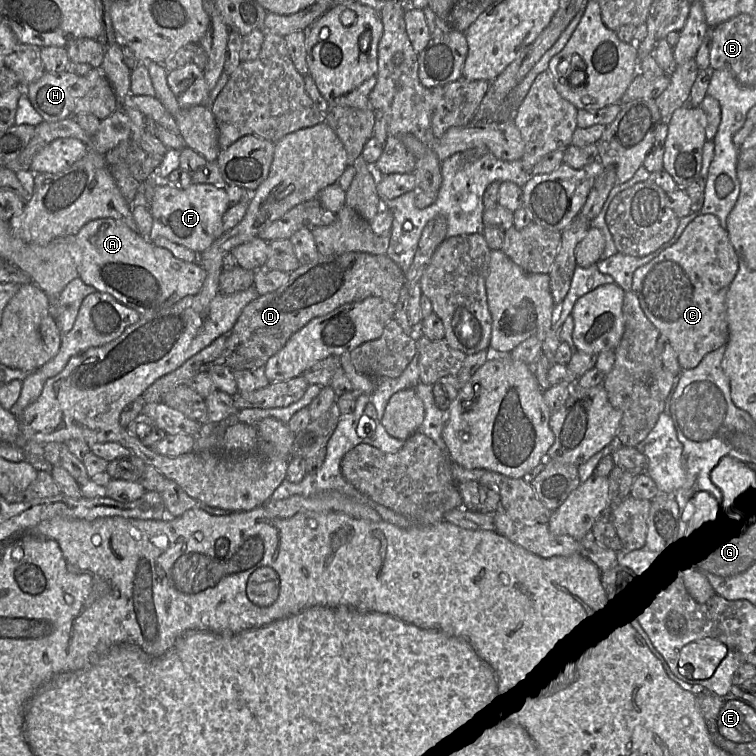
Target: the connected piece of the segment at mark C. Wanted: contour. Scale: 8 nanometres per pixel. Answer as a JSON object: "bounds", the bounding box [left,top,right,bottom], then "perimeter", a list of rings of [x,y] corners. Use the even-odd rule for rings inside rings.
{"bounds":[631,214,738,370],"perimeter":[[[699,214],[676,243],[635,270],[631,291],[637,296],[641,309],[659,330],[660,335],[669,340],[677,354],[681,370],[696,367],[708,353],[727,344],[729,327],[726,299],[738,269],[738,256],[730,242],[727,229],[721,226],[715,215]]]}

